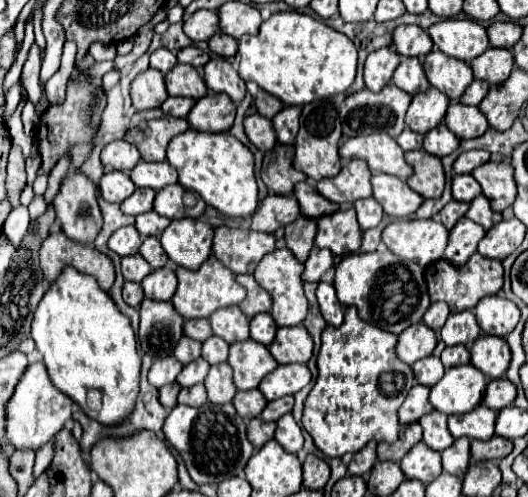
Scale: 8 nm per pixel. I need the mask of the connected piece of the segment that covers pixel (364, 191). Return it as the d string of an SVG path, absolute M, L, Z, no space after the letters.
M353 159L343 165L337 177L323 179L315 187L317 191L333 201L333 203L355 203L357 199L369 197L371 195L371 183L369 183L371 171L363 159Z

